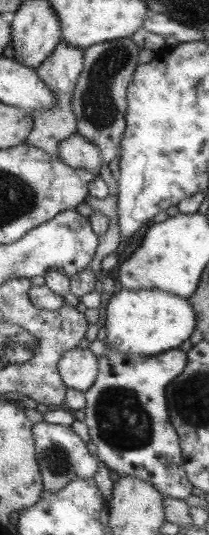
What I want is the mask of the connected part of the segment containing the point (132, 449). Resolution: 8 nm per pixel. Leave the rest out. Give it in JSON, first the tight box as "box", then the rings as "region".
{"box":[82,346,193,500],"region":[[[106,346],[101,356],[97,357],[97,361],[97,376],[93,384],[84,392],[82,411],[83,422],[87,426],[89,440],[96,446],[98,460],[118,475],[127,474],[151,482],[163,497],[186,500],[192,494],[193,486],[189,484],[183,470],[179,437],[169,423],[167,401],[165,401],[165,388],[185,367],[185,354],[179,348],[175,348],[159,355],[135,356],[120,354]]]}

